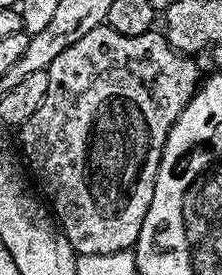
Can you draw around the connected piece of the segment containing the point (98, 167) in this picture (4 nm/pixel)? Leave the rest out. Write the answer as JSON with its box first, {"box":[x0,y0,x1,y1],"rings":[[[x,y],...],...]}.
{"box":[19,26,199,257],"rings":[[[100,26],[100,27],[97,27],[97,28],[95,28],[95,29],[93,29],[93,30],[91,30],[91,32],[90,32],[90,33],[87,33],[87,34],[85,34],[85,35],[84,35],[84,36],[83,36],[83,38],[80,38],[80,39],[79,39],[79,40],[78,40],[78,41],[77,41],[77,42],[75,42],[75,44],[74,44],[74,45],[73,45],[73,46],[69,46],[69,47],[67,47],[67,50],[63,50],[63,52],[62,52],[62,53],[61,53],[61,54],[59,54],[59,56],[58,56],[58,57],[57,57],[57,58],[55,58],[55,60],[54,60],[54,61],[53,61],[53,62],[51,62],[51,64],[50,64],[50,66],[49,66],[49,69],[48,69],[48,71],[47,71],[47,98],[43,98],[43,106],[39,106],[39,110],[35,110],[35,114],[31,114],[31,118],[27,118],[27,122],[23,122],[23,123],[22,123],[22,124],[20,124],[20,126],[19,126],[19,132],[21,132],[21,152],[22,152],[22,153],[21,153],[21,152],[20,152],[20,155],[21,155],[21,156],[22,156],[22,157],[23,157],[23,160],[24,160],[24,156],[23,156],[23,155],[25,155],[25,160],[26,160],[26,161],[25,161],[25,160],[24,160],[24,163],[25,163],[25,164],[26,164],[26,165],[27,165],[27,168],[28,168],[28,164],[27,164],[27,163],[29,163],[29,168],[30,168],[30,170],[31,170],[31,171],[33,171],[33,176],[34,176],[34,178],[35,178],[35,179],[37,179],[37,180],[38,180],[38,182],[39,182],[39,183],[41,183],[41,188],[42,188],[42,190],[43,190],[43,191],[45,191],[45,192],[49,192],[49,191],[53,191],[53,208],[52,208],[52,207],[51,207],[51,212],[52,212],[52,215],[53,215],[53,216],[54,216],[54,217],[55,217],[55,220],[56,220],[56,223],[57,223],[57,224],[58,224],[58,225],[59,225],[59,231],[60,231],[60,233],[61,233],[61,235],[62,235],[62,236],[66,236],[66,238],[68,238],[68,240],[69,240],[69,241],[70,241],[70,242],[71,242],[71,246],[72,246],[72,247],[73,247],[73,250],[74,250],[74,252],[76,252],[76,253],[77,253],[77,255],[78,255],[78,257],[83,257],[83,256],[94,256],[94,255],[95,255],[95,254],[115,254],[115,253],[116,253],[116,252],[127,252],[127,251],[130,251],[130,249],[132,249],[132,248],[133,248],[133,247],[134,247],[134,245],[136,245],[136,243],[137,243],[137,239],[138,239],[138,238],[139,238],[139,230],[140,230],[140,229],[141,229],[141,227],[142,227],[142,226],[143,226],[143,218],[144,218],[144,217],[145,217],[145,215],[146,215],[146,214],[147,214],[147,210],[148,210],[148,209],[149,209],[149,207],[150,207],[150,206],[151,206],[151,194],[155,194],[155,178],[156,178],[156,177],[157,177],[157,175],[158,175],[158,174],[159,174],[159,162],[160,162],[160,161],[161,161],[161,159],[162,159],[162,158],[163,158],[163,146],[164,146],[164,145],[165,145],[165,143],[166,143],[166,142],[167,142],[167,138],[168,138],[168,137],[169,137],[169,131],[170,131],[170,130],[171,130],[171,126],[172,126],[172,125],[173,125],[173,123],[175,123],[175,122],[176,122],[176,121],[177,121],[177,119],[178,119],[178,118],[179,118],[179,114],[180,114],[180,113],[181,113],[181,112],[182,112],[182,110],[184,110],[184,108],[185,108],[185,107],[186,107],[186,106],[187,106],[187,102],[188,102],[188,101],[189,101],[189,100],[191,100],[191,99],[192,99],[192,98],[193,98],[193,96],[194,96],[194,94],[195,94],[195,93],[196,93],[196,92],[197,92],[197,90],[198,90],[198,87],[199,87],[199,79],[198,79],[198,80],[197,80],[197,64],[196,64],[196,62],[195,62],[195,61],[193,61],[193,60],[196,60],[196,59],[193,59],[193,58],[190,58],[190,57],[189,57],[189,56],[188,56],[188,55],[185,55],[185,54],[182,54],[182,53],[179,53],[179,52],[177,52],[177,51],[176,51],[176,50],[175,50],[175,49],[174,49],[174,48],[172,48],[172,46],[171,46],[171,45],[170,45],[170,44],[169,44],[169,42],[168,42],[168,40],[166,40],[166,39],[165,39],[165,37],[164,37],[164,35],[162,35],[162,33],[161,33],[161,32],[160,32],[160,31],[157,31],[157,30],[154,30],[154,31],[151,31],[151,32],[144,32],[144,33],[143,33],[143,34],[139,34],[139,35],[138,35],[138,36],[128,36],[128,35],[127,35],[127,34],[119,34],[119,33],[118,33],[118,32],[116,32],[116,31],[115,31],[115,30],[111,30],[111,29],[110,29],[110,28],[109,28],[109,27],[108,27],[108,26]]]}

